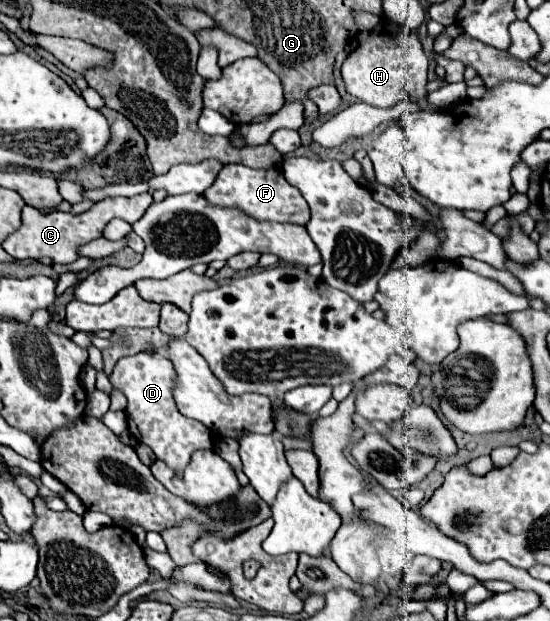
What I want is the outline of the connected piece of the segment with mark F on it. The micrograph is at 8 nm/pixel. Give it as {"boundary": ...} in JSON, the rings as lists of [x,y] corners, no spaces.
{"boundary":[[[227,165],[225,171],[217,177],[217,183],[205,191],[205,197],[213,205],[223,207],[237,207],[249,213],[251,217],[259,221],[279,221],[279,223],[297,223],[307,225],[309,223],[309,205],[303,199],[303,195],[287,183],[281,169],[251,169],[245,165]]]}

